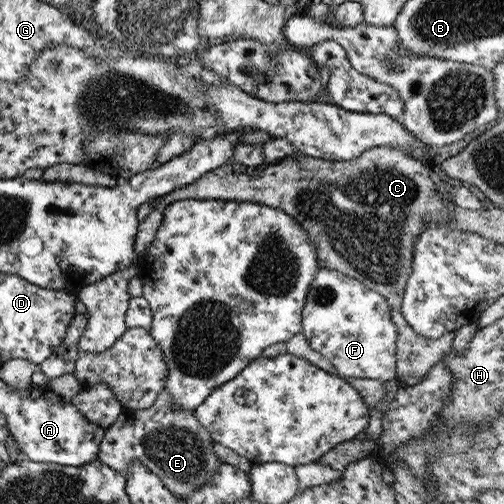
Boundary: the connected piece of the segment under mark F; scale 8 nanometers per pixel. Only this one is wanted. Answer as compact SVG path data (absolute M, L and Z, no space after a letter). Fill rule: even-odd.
M320 267L310 285L301 316L301 332L310 347L328 359L338 377L368 378L382 382L397 379L396 340L398 327L392 321L391 307L374 289L336 270Z

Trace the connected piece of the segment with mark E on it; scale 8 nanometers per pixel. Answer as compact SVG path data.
M166 390L160 392L154 404L146 410L124 409L106 429L100 443L98 461L118 473L125 473L135 462L144 463L162 479L176 495L186 497L212 479L212 473L222 465L213 449L213 440L198 422L194 410L180 410L172 404Z

